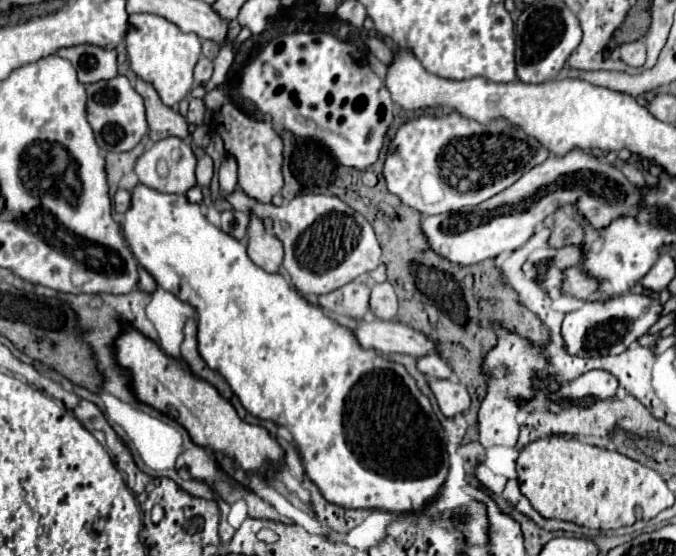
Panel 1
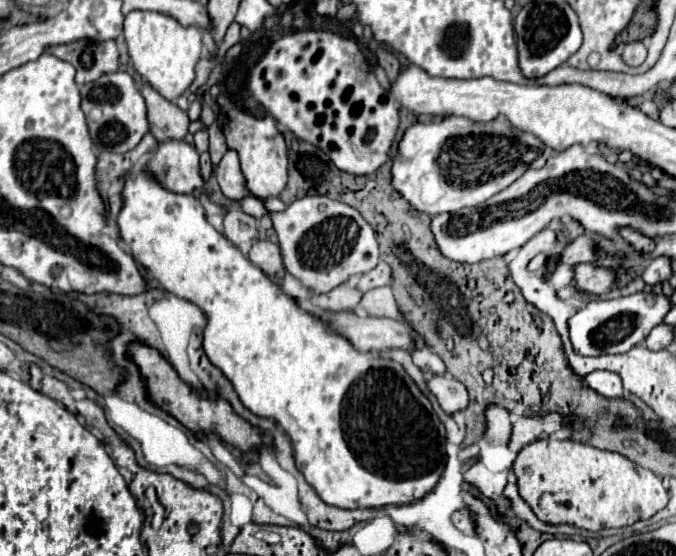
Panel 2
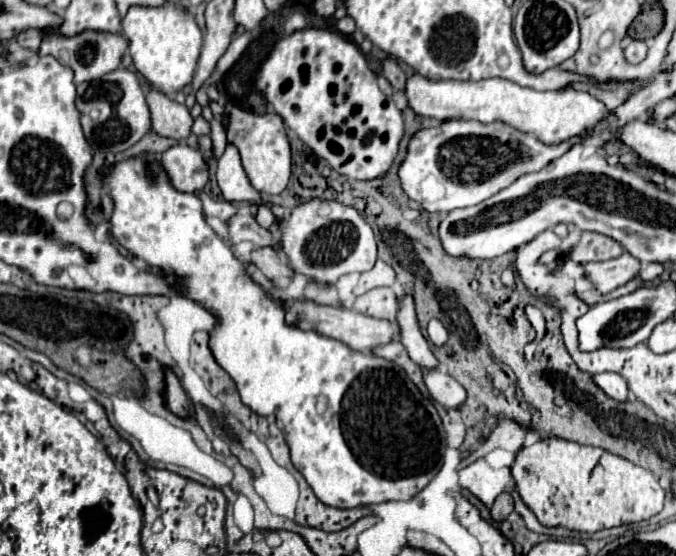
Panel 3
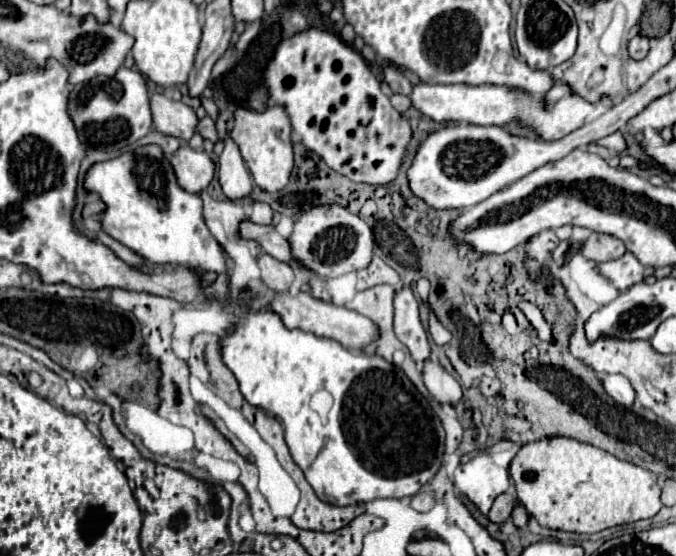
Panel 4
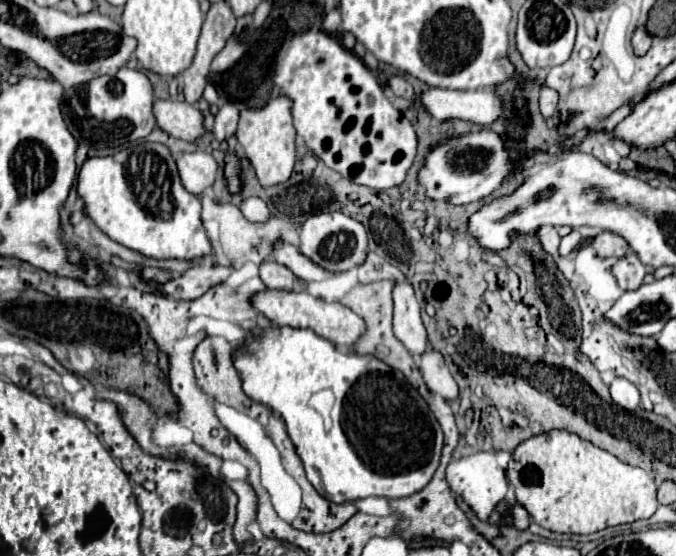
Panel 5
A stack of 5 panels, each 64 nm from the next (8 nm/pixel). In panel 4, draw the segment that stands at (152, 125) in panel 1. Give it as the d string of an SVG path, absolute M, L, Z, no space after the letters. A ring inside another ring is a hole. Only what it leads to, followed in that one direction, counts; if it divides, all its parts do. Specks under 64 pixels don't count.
M152 94L150 108L152 108L154 128L160 134L182 138L186 142L192 138L198 118L190 106L186 106L184 102L176 102L166 94Z

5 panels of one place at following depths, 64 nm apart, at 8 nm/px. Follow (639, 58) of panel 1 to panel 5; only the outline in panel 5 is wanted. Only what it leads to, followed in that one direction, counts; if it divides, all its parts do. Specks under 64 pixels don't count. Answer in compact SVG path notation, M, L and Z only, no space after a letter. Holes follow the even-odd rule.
M644 26L638 28L638 30L634 32L634 36L632 36L632 48L634 48L634 54L636 54L636 56L644 56L644 54L648 52L648 48L650 48L650 42L652 42L652 38L646 34Z

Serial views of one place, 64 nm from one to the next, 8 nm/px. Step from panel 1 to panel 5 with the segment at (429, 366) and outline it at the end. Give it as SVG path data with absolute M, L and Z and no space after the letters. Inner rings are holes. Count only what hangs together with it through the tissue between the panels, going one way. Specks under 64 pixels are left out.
M410 282L394 286L394 334L416 358L428 348L426 328L420 320L420 304Z

